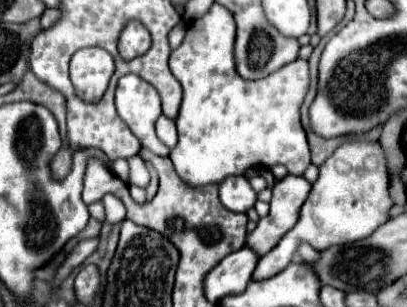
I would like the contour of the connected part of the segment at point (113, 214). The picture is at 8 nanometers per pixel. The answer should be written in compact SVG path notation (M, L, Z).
M104 195L104 207L106 207L106 221L110 223L120 223L126 217L126 207L116 195Z

